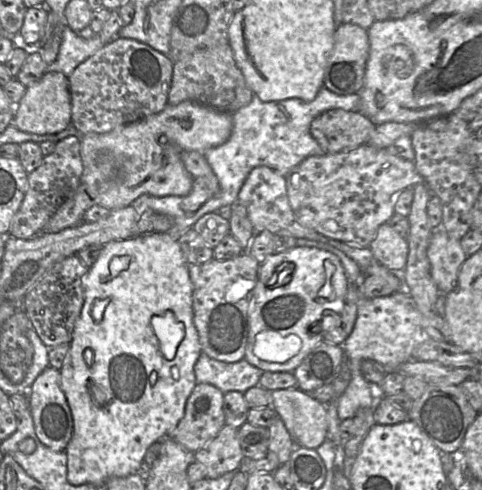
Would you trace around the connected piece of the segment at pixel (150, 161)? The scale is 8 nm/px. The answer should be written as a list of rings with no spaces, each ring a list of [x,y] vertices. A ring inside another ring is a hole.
[[[192,101],[167,104],[163,111],[132,123],[117,126],[108,133],[81,136],[80,155],[83,173],[75,193],[50,218],[42,232],[57,233],[84,222],[85,212],[93,205],[109,210],[127,207],[143,194],[157,197],[186,196],[193,177],[185,168],[181,153],[205,152],[224,144],[231,136],[232,113],[214,110]],[[101,153],[110,153],[101,157]]]

